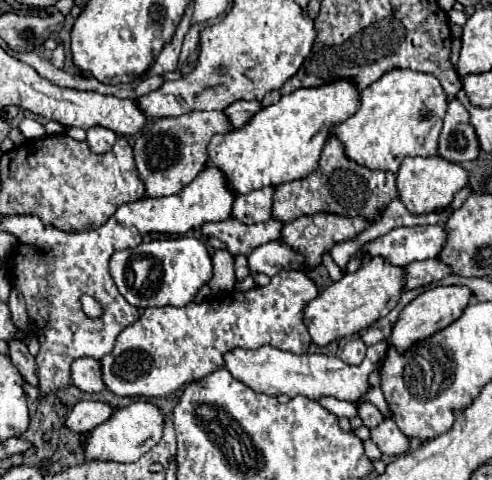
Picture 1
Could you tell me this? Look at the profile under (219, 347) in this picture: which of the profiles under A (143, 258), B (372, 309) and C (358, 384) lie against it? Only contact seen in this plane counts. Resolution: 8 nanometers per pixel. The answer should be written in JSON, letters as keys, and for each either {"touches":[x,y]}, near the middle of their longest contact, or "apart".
{"A":{"touches":[168,305]},"B":{"touches":[303,320]},"C":{"touches":[260,347]}}

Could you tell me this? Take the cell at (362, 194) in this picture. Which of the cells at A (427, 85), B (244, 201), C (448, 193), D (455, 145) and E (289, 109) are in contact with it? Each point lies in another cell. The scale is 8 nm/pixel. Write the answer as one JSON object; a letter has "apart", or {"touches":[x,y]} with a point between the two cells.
{"A":{"touches":[357,162]},"B":{"touches":[272,202]},"C":{"touches":[396,186]},"D":"apart","E":{"touches":[310,173]}}

